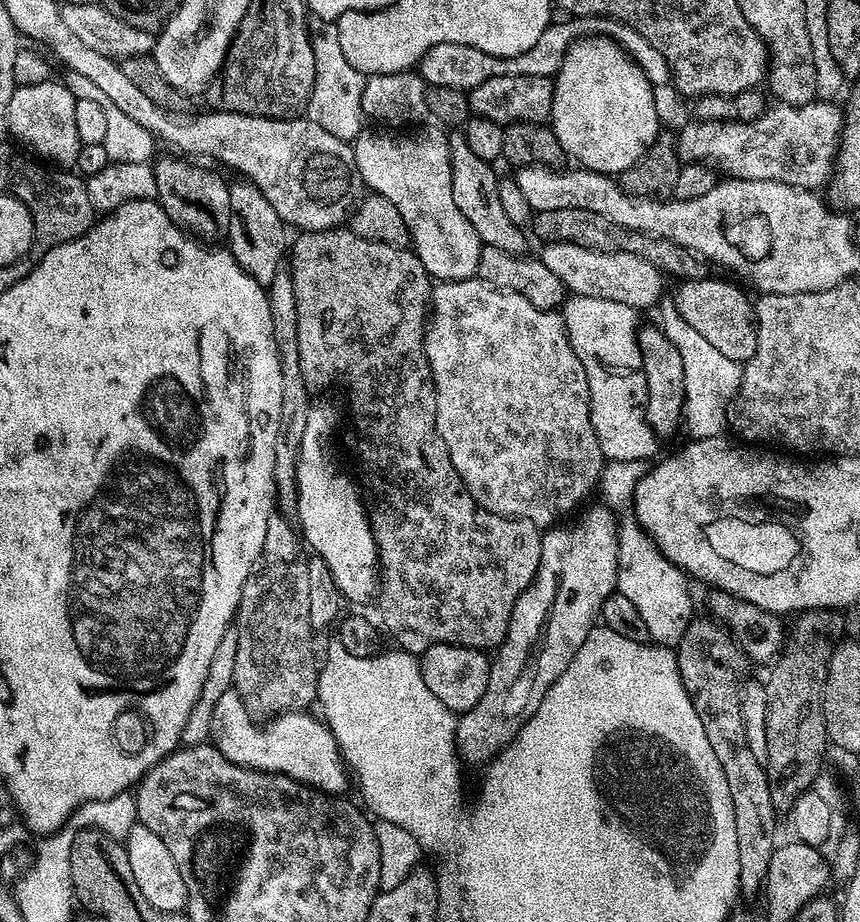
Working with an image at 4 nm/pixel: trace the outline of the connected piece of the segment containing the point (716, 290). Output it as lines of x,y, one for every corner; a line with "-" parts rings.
686,280
679,285
681,288
674,293
674,299
682,318
700,331
714,346
714,350
726,354
735,364
743,365
754,354
758,346
756,333
756,309
753,301
736,284
726,280

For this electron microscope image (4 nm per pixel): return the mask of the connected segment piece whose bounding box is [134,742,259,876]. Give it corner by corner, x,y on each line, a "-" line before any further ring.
210,742
179,748
155,764
135,787
138,822
164,841
182,876
184,848
200,848
200,816
208,816
208,784
244,784
244,776
258,773
230,762

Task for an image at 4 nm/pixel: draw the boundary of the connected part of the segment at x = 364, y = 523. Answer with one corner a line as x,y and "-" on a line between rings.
313,403
311,408
303,413
304,429
300,432
300,461
296,464
296,516
302,540
309,549
312,548
317,557
325,560
330,574
337,584
343,599
356,604
364,604
375,597
378,592
378,569
380,555
376,549
376,539
372,533
372,522
369,509
358,505
356,493
348,480
337,472
336,464
329,459
329,432
332,428
332,417
338,413
337,406
332,404

